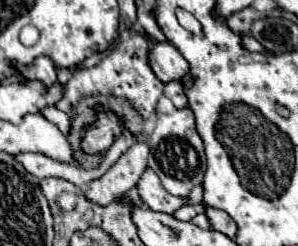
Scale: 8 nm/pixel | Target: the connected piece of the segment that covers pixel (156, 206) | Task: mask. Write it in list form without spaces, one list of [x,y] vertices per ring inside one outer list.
[[[147,168],[137,184],[139,188],[139,194],[143,198],[143,202],[155,210],[155,212],[167,212],[167,214],[173,214],[175,210],[179,210],[183,204],[189,202],[189,198],[179,198],[179,196],[171,196],[163,186],[161,186],[161,180],[157,178],[157,174]]]

